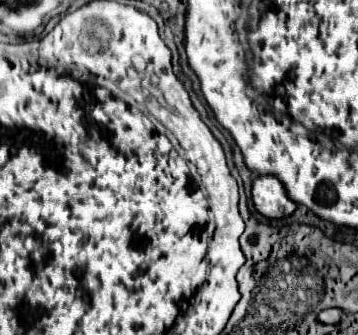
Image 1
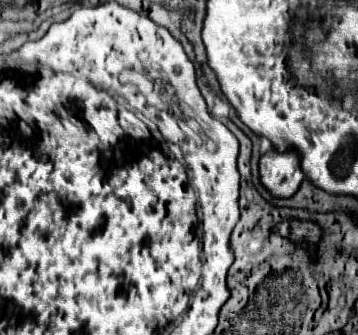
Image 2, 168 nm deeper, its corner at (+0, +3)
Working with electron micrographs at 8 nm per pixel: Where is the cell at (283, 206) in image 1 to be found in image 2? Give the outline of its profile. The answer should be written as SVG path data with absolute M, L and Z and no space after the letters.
M269 148L259 162L259 172L263 186L277 198L293 196L305 178L301 172L301 156L299 152L293 152L293 148L287 152Z

